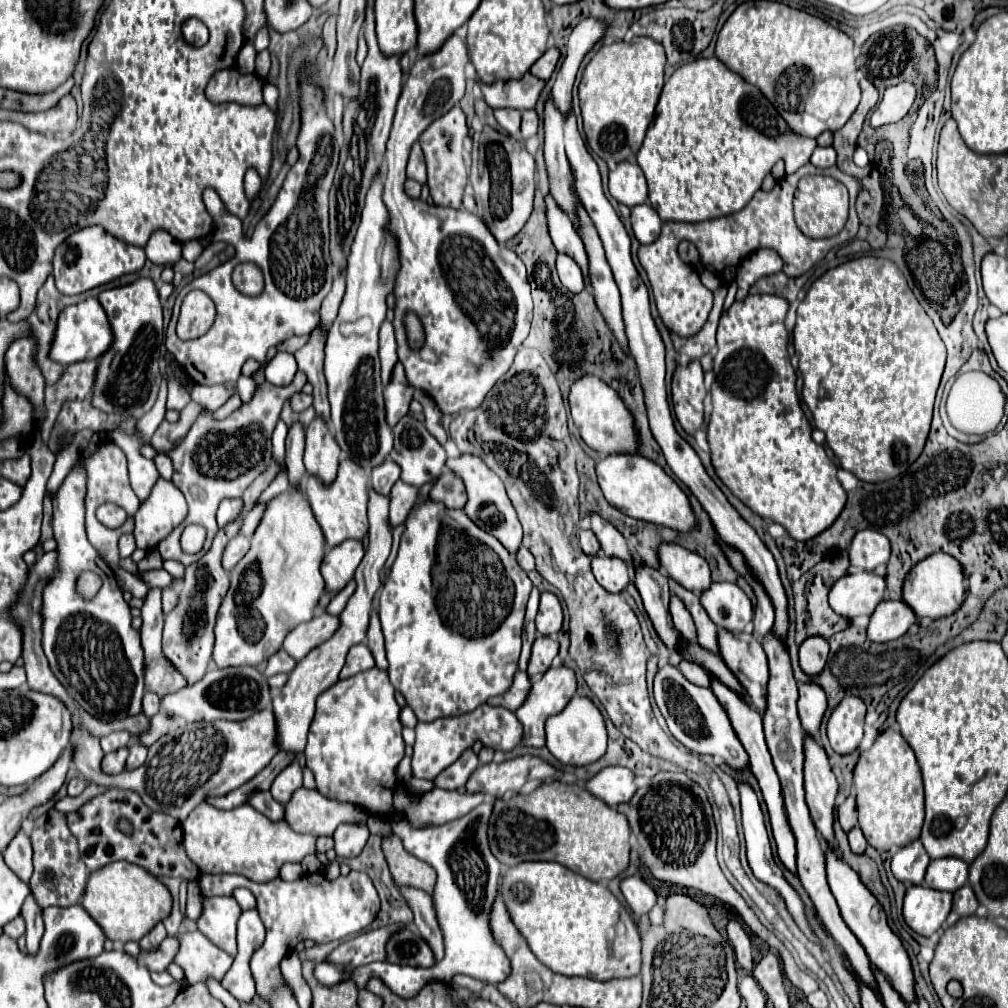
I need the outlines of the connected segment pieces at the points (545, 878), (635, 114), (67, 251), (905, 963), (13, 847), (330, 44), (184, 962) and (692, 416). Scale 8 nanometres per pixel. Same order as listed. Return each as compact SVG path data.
M552 861L520 863L506 869L502 895L514 925L526 937L534 955L560 975L580 975L598 981L640 973L640 931L616 895L568 867Z
M634 37L634 41L630 43L616 41L610 45L602 45L600 51L586 65L580 87L578 87L584 133L586 133L586 141L590 139L590 149L598 157L602 157L606 163L620 163L620 161L626 161L630 155L638 153L644 141L646 129L654 119L654 109L664 85L664 65L666 65L666 53L662 45L646 37Z
M86 227L70 235L54 255L54 281L56 289L64 295L78 295L88 289L106 285L122 275L138 273L146 263L144 249L126 245L112 235L108 235L102 227Z
M826 843L826 873L828 873L828 885L832 889L832 895L838 901L842 919L846 921L846 925L850 927L850 931L858 937L858 941L862 943L862 947L866 949L866 953L870 955L870 963L880 969L880 973L886 975L886 979L890 981L890 985L894 985L894 989L898 991L898 995L902 999L908 1001L908 1005L912 1005L918 995L916 995L916 981L914 981L914 973L912 973L912 965L910 965L910 957L902 945L902 941L892 933L892 929L888 927L886 921L886 913L882 909L882 905L878 903L878 899L872 895L872 891L862 883L860 875L856 871L852 871L838 853L834 853L834 849L830 849Z
M18 831L16 837L10 841L6 851L2 853L6 865L24 881L30 881L32 875L32 847L30 837L24 831Z
M332 16L326 21L323 27L322 40L323 44L326 45L328 49L328 59L333 59L336 51L336 22L337 17Z
M200 931L178 935L180 939L180 951L176 955L176 963L186 971L188 985L206 983L208 977L214 977L216 981L224 979L224 973L232 967L232 957L216 947L206 935Z
M698 361L678 365L672 375L672 403L674 413L686 433L694 433L702 423L704 409L704 373Z

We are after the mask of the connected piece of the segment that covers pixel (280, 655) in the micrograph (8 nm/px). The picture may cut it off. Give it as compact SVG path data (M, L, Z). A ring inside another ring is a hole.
M280 649L278 653L274 653L274 655L268 659L268 665L266 665L264 673L266 673L268 677L272 677L278 675L278 673L290 673L294 667L296 667L296 661L294 661L284 649Z

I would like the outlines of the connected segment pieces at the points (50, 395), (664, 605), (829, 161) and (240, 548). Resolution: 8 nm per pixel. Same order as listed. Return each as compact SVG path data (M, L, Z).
M96 359L72 363L64 369L58 383L46 387L46 419L42 423L42 437L48 441L50 429L66 401L86 399L92 393L96 373Z
M636 565L634 569L634 581L636 589L640 591L640 597L644 601L644 609L658 633L658 637L664 641L668 649L678 651L678 645L682 645L686 639L682 633L678 633L670 621L668 613L668 601L670 601L670 589L668 589L668 577L664 577L658 569L648 569L644 565Z
M816 147L810 163L818 169L828 169L836 165L836 151L832 147Z
M236 535L228 545L226 545L226 551L224 551L224 557L222 557L222 567L226 571L230 571L250 549L250 539L248 537L242 537L242 535Z

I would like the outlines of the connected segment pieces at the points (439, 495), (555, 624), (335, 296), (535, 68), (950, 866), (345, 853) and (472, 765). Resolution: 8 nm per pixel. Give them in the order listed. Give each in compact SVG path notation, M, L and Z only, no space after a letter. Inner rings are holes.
M444 471L430 491L430 501L444 503L446 509L462 509L466 505L466 491L462 481L454 477L454 473Z
M554 593L540 595L540 609L536 615L536 629L546 637L556 637L562 629L562 607Z
M338 273L336 279L334 279L334 285L332 285L332 291L322 301L322 309L320 309L320 325L322 325L322 329L330 329L330 325L334 323L334 319L338 315L340 301L344 297L344 289L346 289L344 273Z
M552 47L548 49L530 69L532 75L540 77L540 79L550 79L550 75L554 73L556 65L558 65L558 59L560 59L560 49L558 47Z
M956 857L930 861L924 877L924 885L938 891L950 891L950 893L960 889L966 881L968 881L968 863Z
M340 825L334 831L334 841L336 841L336 853L340 859L350 859L358 857L362 853L366 841L368 841L368 827L366 825Z
M468 749L456 763L452 763L450 767L446 767L436 779L436 787L442 789L458 789L462 785L466 785L466 781L470 779L470 775L480 767L478 757L472 753L472 749Z

